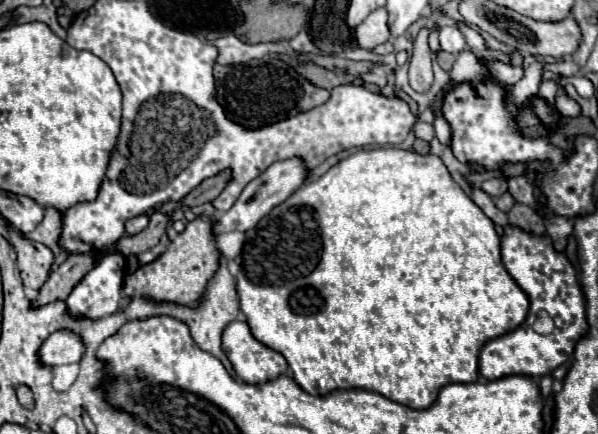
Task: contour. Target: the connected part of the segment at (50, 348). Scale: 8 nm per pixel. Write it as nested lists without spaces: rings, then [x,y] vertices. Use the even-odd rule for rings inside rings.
[[[58,330],[50,334],[50,338],[40,348],[40,358],[44,364],[60,366],[60,364],[72,364],[82,358],[84,344],[74,332]]]

